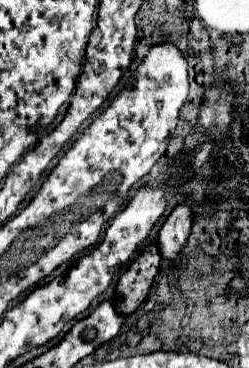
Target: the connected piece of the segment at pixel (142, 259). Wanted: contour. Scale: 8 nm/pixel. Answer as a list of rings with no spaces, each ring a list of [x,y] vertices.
[[[150,244],[150,248],[132,262],[128,272],[120,278],[120,282],[116,286],[114,306],[116,306],[118,314],[128,316],[144,302],[144,298],[152,286],[152,280],[158,274],[160,260],[162,258],[158,254],[156,244]]]

